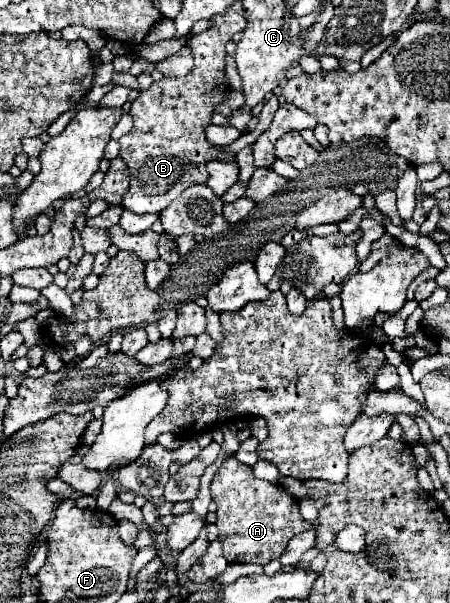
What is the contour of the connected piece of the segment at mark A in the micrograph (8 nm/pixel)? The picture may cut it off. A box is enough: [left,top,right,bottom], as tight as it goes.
[212,458,310,564]

